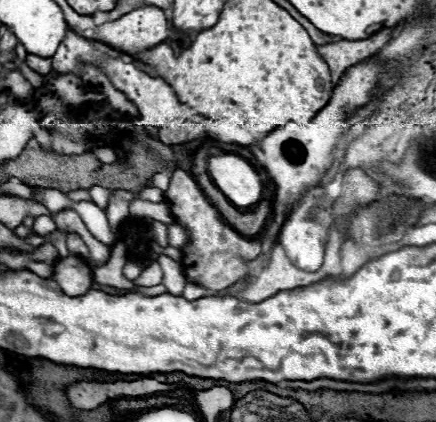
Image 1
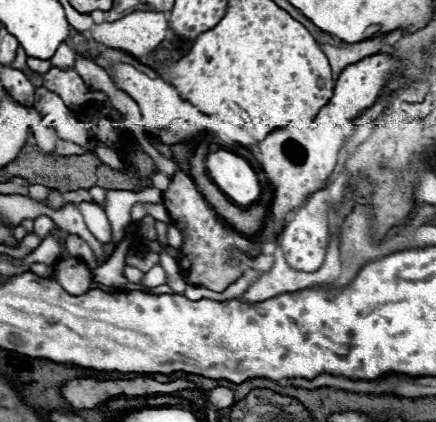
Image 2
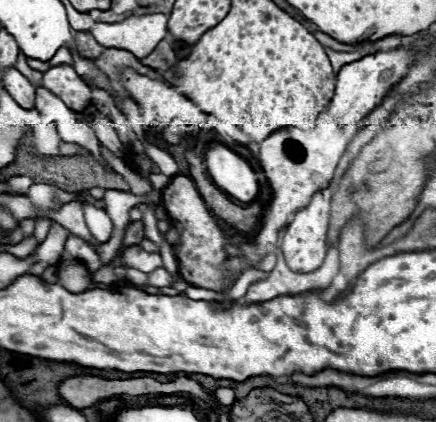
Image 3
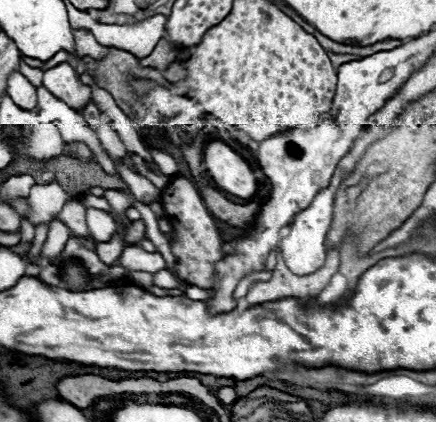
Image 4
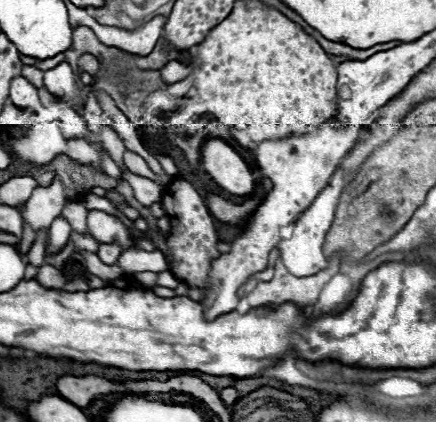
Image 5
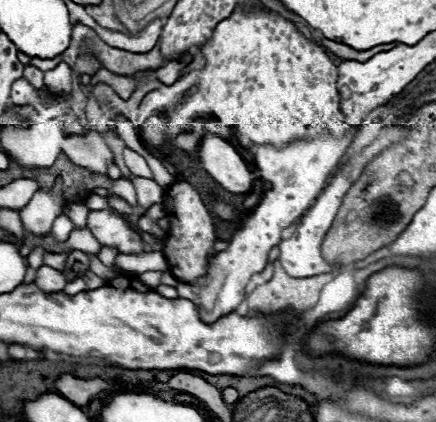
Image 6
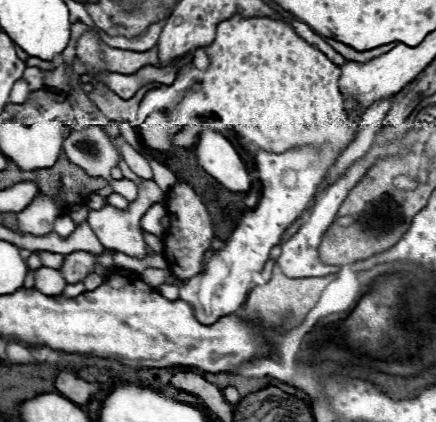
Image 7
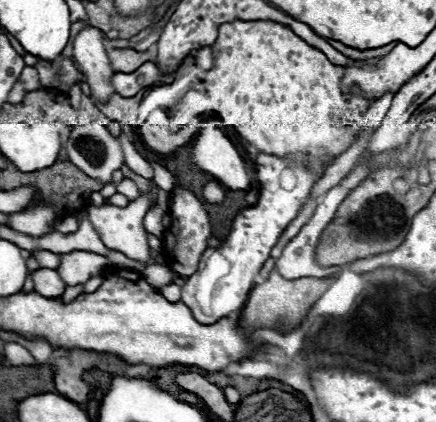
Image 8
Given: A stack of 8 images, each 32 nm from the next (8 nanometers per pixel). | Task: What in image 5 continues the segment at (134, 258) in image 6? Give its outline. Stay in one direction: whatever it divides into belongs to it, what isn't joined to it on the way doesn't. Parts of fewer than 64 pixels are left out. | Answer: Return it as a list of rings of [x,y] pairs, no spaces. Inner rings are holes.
[[[142,249],[124,250],[118,258],[118,264],[128,272],[162,272],[168,270],[168,262],[162,252],[146,252]]]

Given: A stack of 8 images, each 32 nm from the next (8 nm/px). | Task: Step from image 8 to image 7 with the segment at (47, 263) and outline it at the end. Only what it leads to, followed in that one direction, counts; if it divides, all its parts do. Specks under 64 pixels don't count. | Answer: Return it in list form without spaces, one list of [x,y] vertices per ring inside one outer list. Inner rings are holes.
[[[42,252],[40,258],[42,258],[42,266],[54,268],[54,270],[60,270],[62,268],[62,262],[64,262],[64,256],[62,254],[52,254],[52,252]]]

